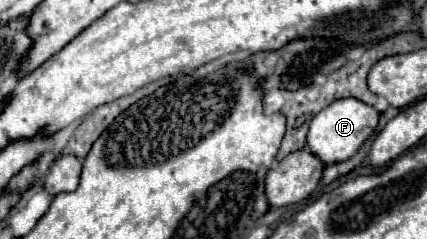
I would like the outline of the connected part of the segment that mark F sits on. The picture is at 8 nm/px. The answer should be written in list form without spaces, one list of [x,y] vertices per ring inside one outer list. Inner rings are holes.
[[[354,98],[336,100],[312,118],[310,130],[308,130],[308,148],[324,164],[334,164],[334,162],[348,160],[358,152],[358,148],[364,144],[364,140],[372,136],[374,128],[378,126],[378,116],[380,114],[372,106],[368,106],[360,100],[354,100]]]

